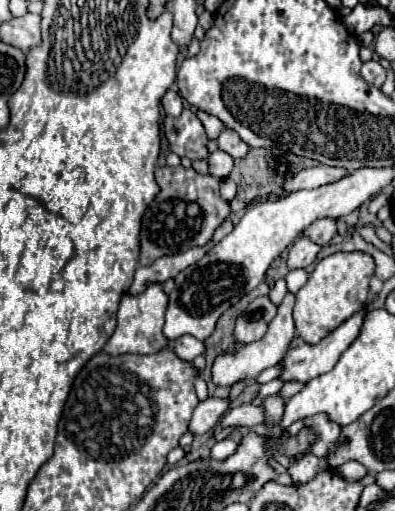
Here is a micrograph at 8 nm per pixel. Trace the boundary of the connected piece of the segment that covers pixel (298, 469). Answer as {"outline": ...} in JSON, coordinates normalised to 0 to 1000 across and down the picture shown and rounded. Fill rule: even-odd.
{"outline":[[[775,890],[770,898],[734,906],[729,926],[734,926],[739,941],[744,941],[749,949],[759,949],[759,945],[780,945],[800,926],[810,926],[810,922],[820,922],[820,918],[830,918],[830,914],[835,914],[835,910],[830,910],[825,898],[805,898],[805,894],[795,894],[795,890]]]}

